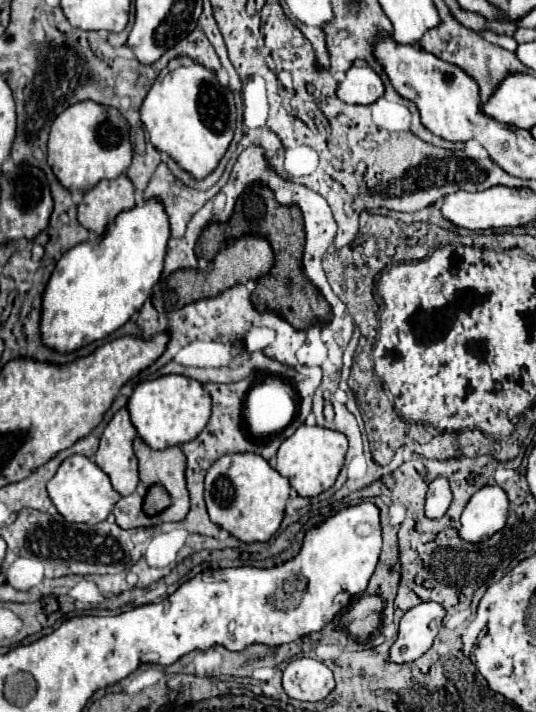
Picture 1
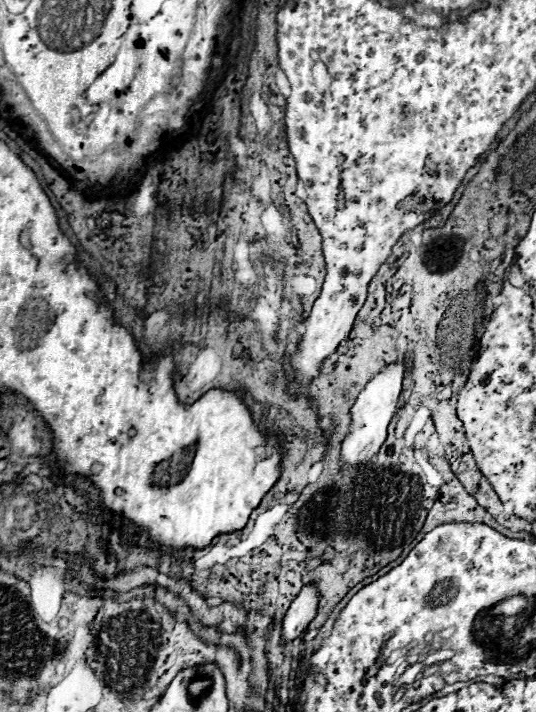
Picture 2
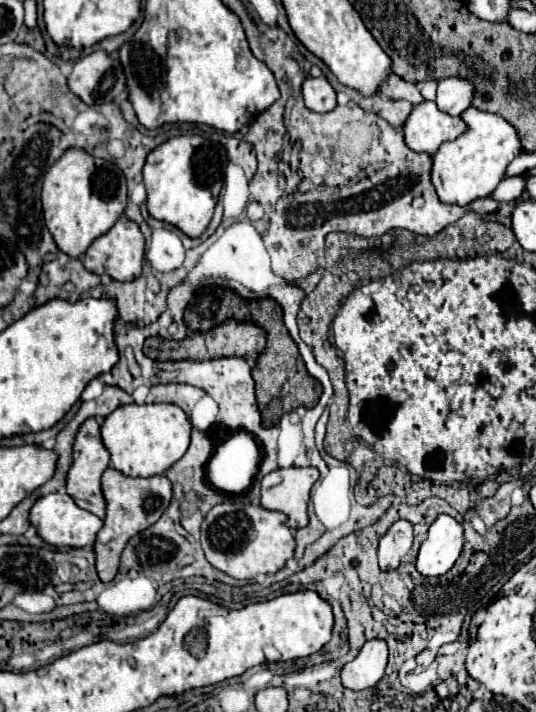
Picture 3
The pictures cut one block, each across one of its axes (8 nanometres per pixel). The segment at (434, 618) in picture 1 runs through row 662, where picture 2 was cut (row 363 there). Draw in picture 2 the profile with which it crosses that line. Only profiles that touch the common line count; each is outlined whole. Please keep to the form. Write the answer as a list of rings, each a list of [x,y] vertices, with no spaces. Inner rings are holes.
[[[404,362],[392,364],[384,372],[376,374],[366,384],[366,388],[360,392],[356,404],[352,406],[352,426],[350,426],[350,432],[346,434],[346,438],[342,442],[342,464],[346,468],[368,466],[370,460],[380,450],[382,442],[386,440],[386,428],[388,428],[388,424],[390,424],[392,416],[394,416],[394,410],[396,410],[396,400],[398,400],[398,394],[402,390],[404,372],[406,372]]]

